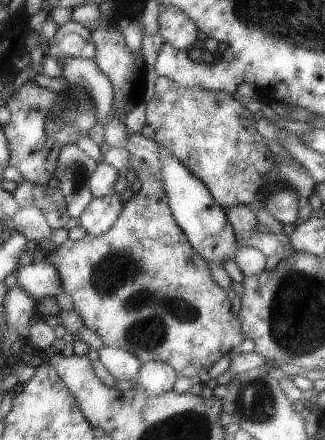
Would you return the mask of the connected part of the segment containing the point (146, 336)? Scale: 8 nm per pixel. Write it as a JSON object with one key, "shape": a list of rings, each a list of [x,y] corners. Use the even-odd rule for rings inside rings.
{"shape":[[[137,133],[129,136],[125,150],[131,157],[131,177],[139,179],[141,190],[126,194],[123,214],[108,232],[100,236],[87,234],[83,240],[68,239],[49,256],[49,261],[60,274],[64,292],[71,296],[84,326],[97,333],[104,346],[123,348],[143,364],[150,361],[169,364],[179,378],[191,379],[199,370],[213,366],[229,350],[240,346],[247,337],[239,326],[239,312],[231,312],[225,290],[215,284],[207,262],[195,252],[173,218],[164,189],[159,146]]]}

